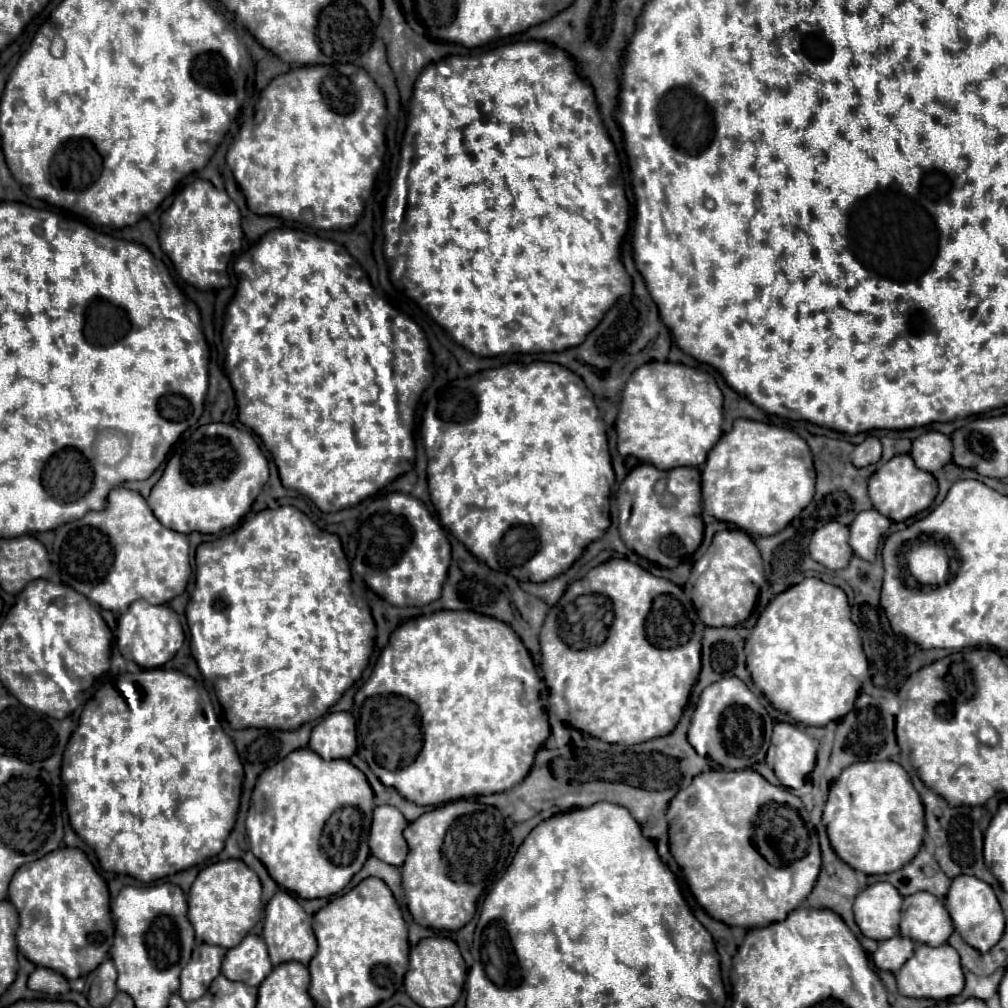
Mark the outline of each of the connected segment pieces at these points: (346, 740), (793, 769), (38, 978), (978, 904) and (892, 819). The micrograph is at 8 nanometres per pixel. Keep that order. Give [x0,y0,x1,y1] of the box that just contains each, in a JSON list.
[[309,712,357,760],[765,722,817,788],[27,966,69,994],[945,874,1005,952],[823,760,925,874]]

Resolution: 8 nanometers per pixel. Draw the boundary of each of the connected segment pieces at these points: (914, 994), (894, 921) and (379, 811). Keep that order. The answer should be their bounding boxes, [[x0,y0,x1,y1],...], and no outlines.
[[895,944,965,1000],[855,882,903,940],[369,806,407,866]]

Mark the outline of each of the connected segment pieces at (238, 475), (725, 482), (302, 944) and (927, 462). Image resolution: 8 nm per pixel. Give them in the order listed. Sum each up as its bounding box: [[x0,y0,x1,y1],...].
[[147,422,267,534],[701,418,815,536],[263,890,317,966],[911,432,951,472]]

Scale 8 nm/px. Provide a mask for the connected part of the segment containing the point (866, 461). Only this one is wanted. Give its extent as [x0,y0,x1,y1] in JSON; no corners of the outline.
[851,436,881,468]

